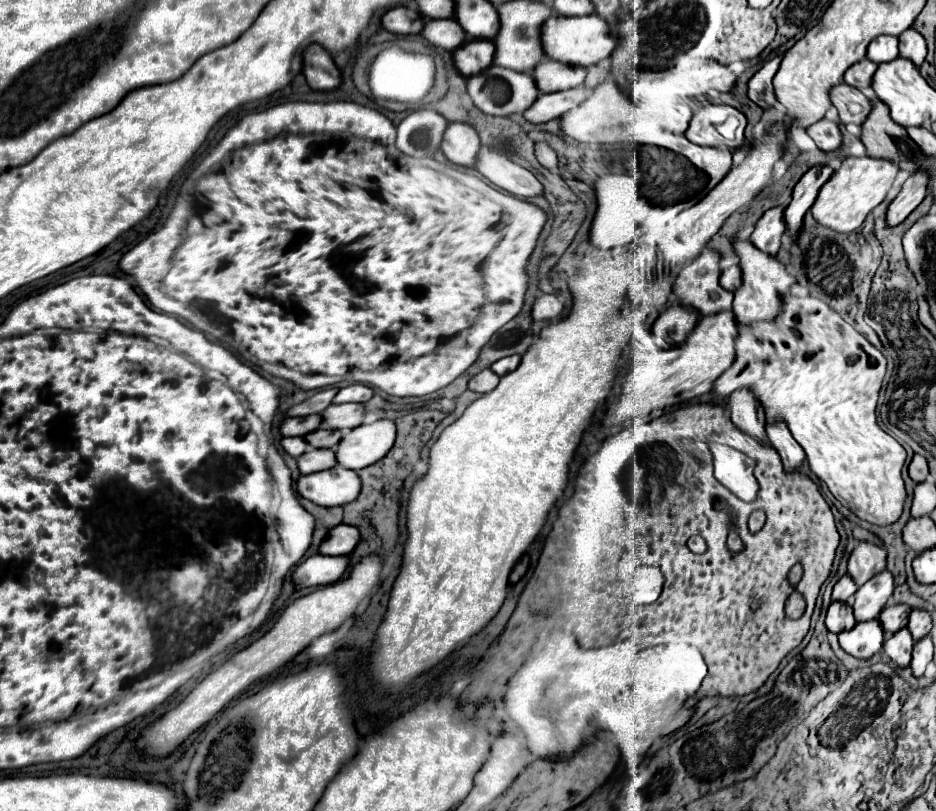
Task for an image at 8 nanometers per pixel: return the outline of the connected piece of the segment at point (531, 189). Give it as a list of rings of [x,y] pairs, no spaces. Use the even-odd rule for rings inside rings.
[[[482,146],[476,170],[486,176],[494,186],[518,198],[534,198],[544,194],[544,186],[532,172],[514,164],[506,156],[500,156],[500,152],[492,152],[492,148]]]

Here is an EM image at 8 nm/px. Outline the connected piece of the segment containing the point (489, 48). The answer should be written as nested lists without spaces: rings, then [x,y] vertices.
[[[470,40],[454,52],[454,64],[462,76],[476,76],[494,64],[494,50],[490,40]]]

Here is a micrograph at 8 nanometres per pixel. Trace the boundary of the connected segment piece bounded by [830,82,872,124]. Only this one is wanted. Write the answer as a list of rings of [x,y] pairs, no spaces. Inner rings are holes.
[[[836,84],[832,90],[830,90],[830,100],[832,104],[838,108],[838,114],[840,114],[840,122],[842,124],[848,124],[848,122],[854,122],[854,124],[862,124],[872,108],[870,100],[856,88],[848,86],[848,84]],[[850,102],[856,102],[862,106],[862,112],[860,114],[850,114],[848,110],[848,104]]]

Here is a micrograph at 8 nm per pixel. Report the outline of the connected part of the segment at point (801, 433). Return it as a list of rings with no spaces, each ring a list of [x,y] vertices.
[[[790,296],[784,300],[784,312],[780,314],[780,320],[754,324],[752,328],[742,328],[740,324],[736,354],[736,364],[732,364],[732,368],[728,368],[728,372],[716,380],[714,392],[726,398],[732,394],[732,390],[748,386],[764,404],[768,422],[786,420],[794,440],[806,452],[810,470],[828,486],[840,504],[844,504],[860,520],[876,526],[892,526],[898,522],[908,498],[902,478],[906,450],[876,422],[878,392],[886,374],[884,354],[874,344],[870,344],[866,336],[854,330],[854,326],[844,322],[838,312],[812,296]]]

